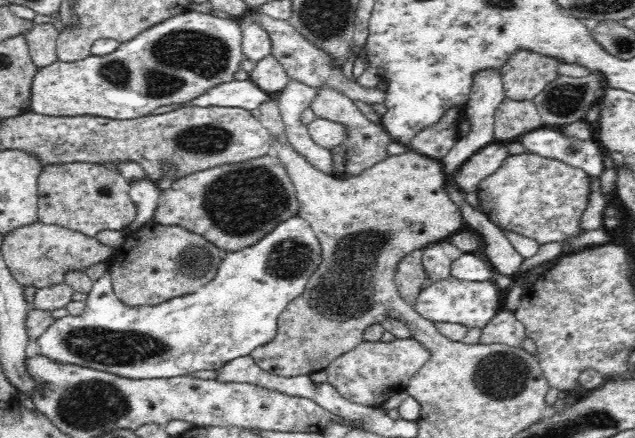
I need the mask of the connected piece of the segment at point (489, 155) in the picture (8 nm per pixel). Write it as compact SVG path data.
M492 142L469 157L455 173L457 186L465 193L467 202L481 209L477 187L484 177L494 173L510 154L507 142Z

